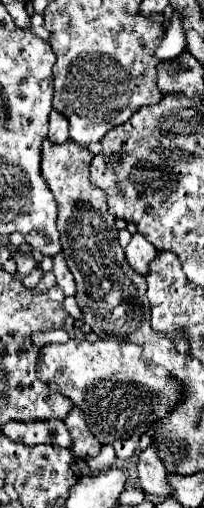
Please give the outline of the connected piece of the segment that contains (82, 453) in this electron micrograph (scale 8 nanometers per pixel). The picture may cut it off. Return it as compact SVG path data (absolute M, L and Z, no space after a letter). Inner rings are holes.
M76 407L68 413L68 419L64 419L64 423L72 435L72 453L82 459L86 459L88 455L98 455L100 443L96 441L96 437L90 435L88 425L84 425L84 419L80 417L80 411Z

